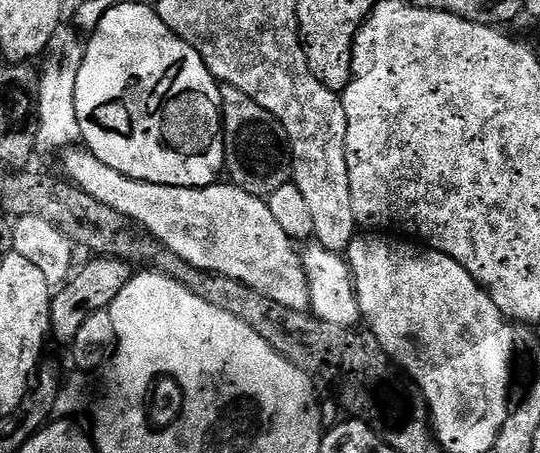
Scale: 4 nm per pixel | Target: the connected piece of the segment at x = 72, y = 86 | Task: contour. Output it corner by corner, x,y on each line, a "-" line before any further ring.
57,36
53,42
53,52
56,55
43,67
39,76
38,90
38,127
36,151
50,153
54,149
69,148
77,144
81,137
79,120
76,117
76,76
79,74
80,63
83,61
85,48
72,37

